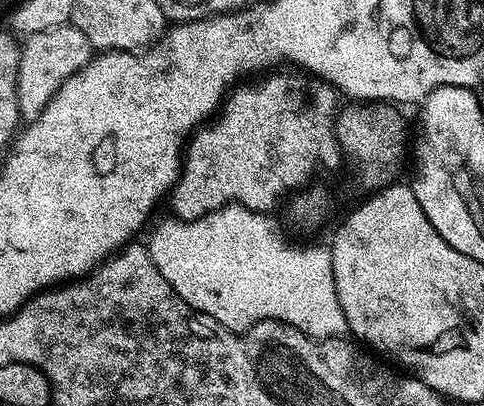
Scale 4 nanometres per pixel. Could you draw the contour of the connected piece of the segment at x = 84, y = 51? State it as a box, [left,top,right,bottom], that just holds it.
[18,25,94,122]

